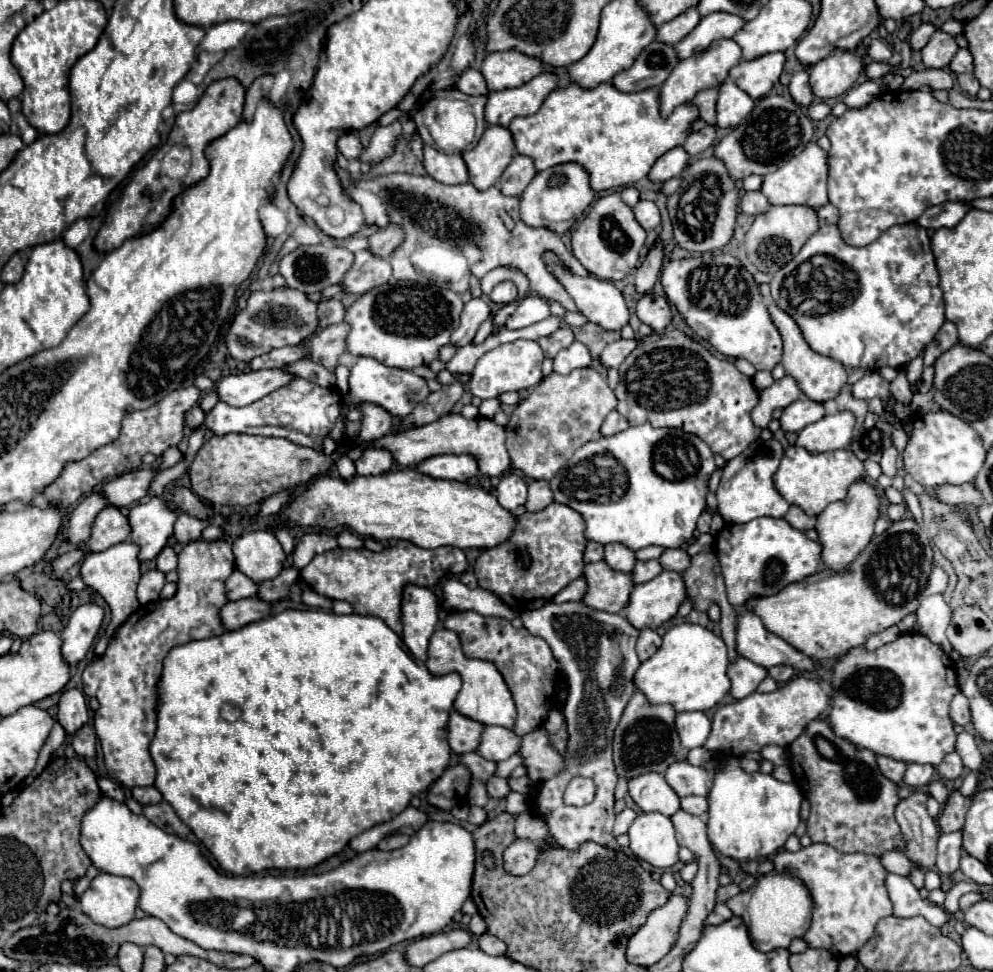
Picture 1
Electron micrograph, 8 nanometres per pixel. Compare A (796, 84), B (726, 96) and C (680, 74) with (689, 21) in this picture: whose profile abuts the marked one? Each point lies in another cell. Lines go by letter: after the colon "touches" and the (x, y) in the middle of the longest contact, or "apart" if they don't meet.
A: apart
B: apart
C: apart

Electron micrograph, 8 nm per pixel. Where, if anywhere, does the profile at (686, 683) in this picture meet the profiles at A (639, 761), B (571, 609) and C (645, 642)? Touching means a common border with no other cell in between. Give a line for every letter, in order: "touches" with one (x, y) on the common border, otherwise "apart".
A: touches (656, 704)
B: touches (633, 676)
C: touches (655, 651)

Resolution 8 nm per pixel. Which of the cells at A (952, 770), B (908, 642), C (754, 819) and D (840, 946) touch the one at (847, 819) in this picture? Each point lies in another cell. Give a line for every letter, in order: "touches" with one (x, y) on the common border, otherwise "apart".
A: apart
B: touches (849, 740)
C: touches (799, 788)
D: touches (846, 852)

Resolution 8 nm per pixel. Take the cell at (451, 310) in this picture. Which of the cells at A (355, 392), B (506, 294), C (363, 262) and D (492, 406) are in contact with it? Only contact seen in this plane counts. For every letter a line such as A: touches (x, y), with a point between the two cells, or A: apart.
A: touches (383, 364)
B: apart
C: touches (374, 288)
D: apart

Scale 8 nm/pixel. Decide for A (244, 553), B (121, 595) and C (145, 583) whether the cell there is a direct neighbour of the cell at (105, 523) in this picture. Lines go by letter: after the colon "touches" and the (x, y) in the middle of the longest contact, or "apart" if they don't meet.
A: apart
B: touches (109, 547)
C: apart

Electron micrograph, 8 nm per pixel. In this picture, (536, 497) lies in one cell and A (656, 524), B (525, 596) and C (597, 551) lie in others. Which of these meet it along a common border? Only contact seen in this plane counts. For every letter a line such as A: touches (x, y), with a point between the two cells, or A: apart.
A: touches (551, 491)
B: touches (541, 509)
C: apart

